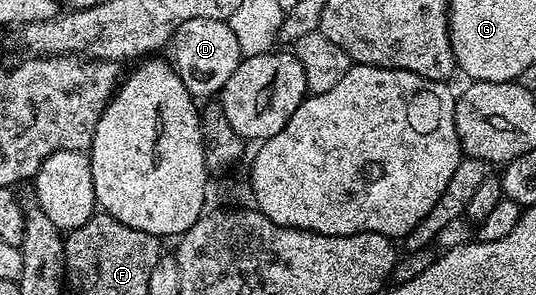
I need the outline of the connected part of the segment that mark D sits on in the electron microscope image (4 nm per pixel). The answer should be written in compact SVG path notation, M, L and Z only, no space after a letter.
M193 18L183 22L172 37L172 50L173 66L185 88L197 100L207 100L218 95L243 59L230 23L219 19Z

